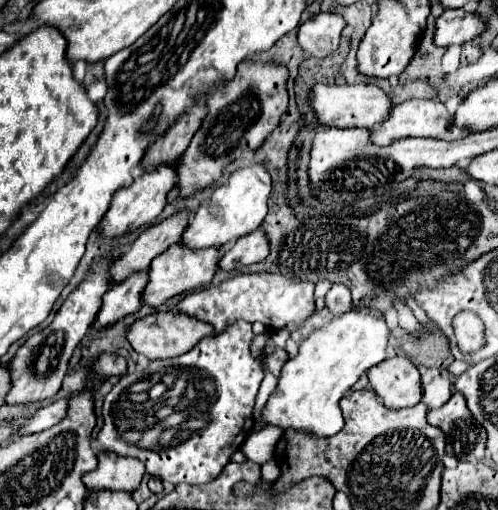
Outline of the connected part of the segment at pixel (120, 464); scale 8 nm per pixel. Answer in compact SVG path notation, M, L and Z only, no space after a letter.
M99 454L99 466L83 476L89 492L119 490L133 494L145 474L145 466L135 458L121 458L117 454Z

